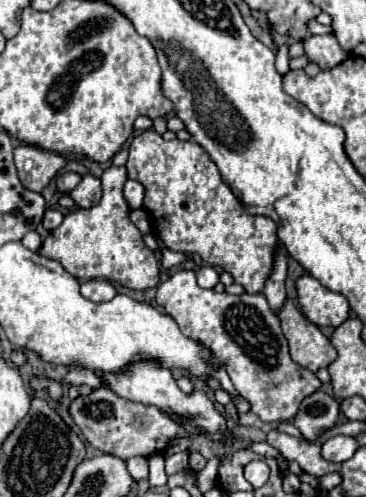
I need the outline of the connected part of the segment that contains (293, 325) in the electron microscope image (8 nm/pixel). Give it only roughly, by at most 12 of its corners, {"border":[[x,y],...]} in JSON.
{"border":[[286,299],[276,315],[292,361],[316,373],[336,359],[330,339]]}

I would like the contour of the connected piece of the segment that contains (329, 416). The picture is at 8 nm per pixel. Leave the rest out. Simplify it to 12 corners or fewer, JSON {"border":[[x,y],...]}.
{"border":[[316,391],[292,423],[314,441],[336,425],[340,403]]}

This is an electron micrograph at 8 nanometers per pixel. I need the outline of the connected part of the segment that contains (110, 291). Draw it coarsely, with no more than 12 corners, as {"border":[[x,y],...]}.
{"border":[[92,279],[80,285],[86,299],[112,299],[110,281]]}

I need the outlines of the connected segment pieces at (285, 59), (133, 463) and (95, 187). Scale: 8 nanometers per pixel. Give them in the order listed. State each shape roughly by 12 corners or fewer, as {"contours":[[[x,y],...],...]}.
{"contours":[[[288,43],[276,53],[276,69],[280,75],[290,69]],[[130,457],[126,461],[136,481],[148,477],[148,460]],[[84,175],[68,195],[78,207],[92,207],[102,197],[100,179]]]}

